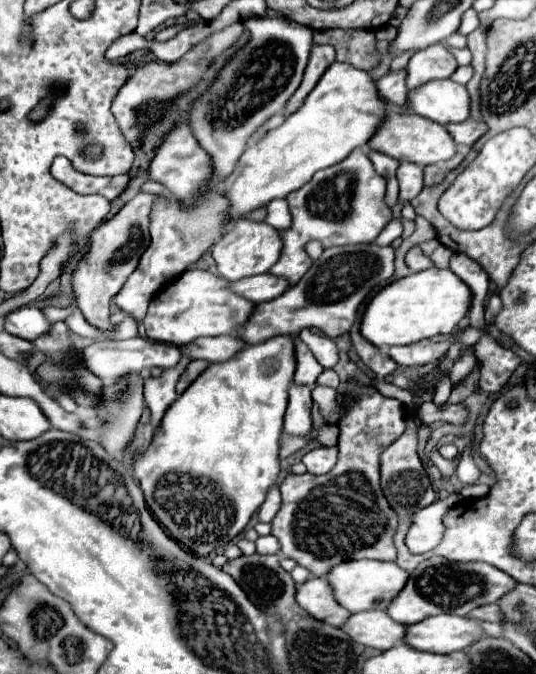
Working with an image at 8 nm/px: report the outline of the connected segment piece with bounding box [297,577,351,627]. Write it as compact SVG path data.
M311 577L309 581L301 583L297 587L297 603L317 621L333 627L341 627L341 623L345 623L345 619L351 615L333 599L333 589L325 577Z

